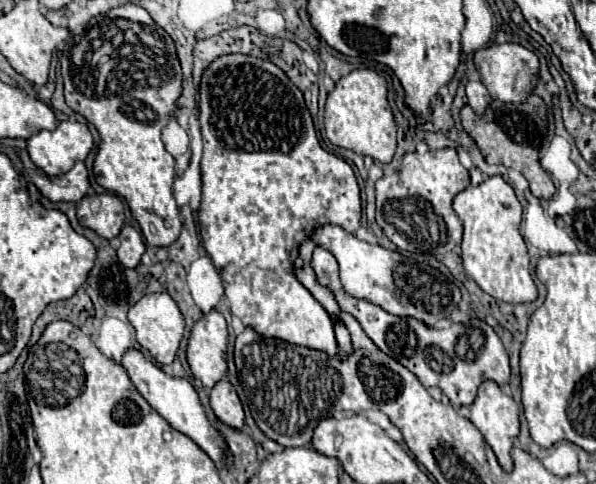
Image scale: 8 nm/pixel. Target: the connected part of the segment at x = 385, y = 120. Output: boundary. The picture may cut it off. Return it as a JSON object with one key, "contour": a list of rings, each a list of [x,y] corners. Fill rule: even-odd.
{"contour":[[[353,70],[343,76],[325,102],[327,138],[341,148],[371,156],[383,164],[391,162],[397,148],[397,126],[387,102],[387,80],[373,70]]]}

